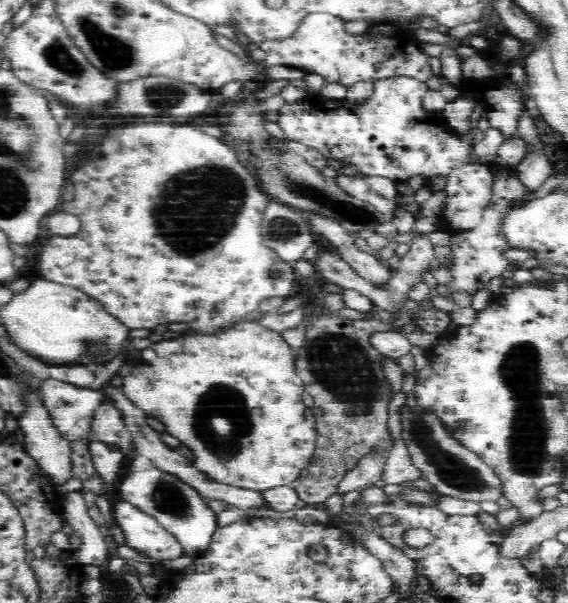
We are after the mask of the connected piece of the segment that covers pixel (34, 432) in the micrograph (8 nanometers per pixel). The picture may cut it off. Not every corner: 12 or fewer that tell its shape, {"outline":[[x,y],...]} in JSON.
{"outline":[[33,401],[18,420],[25,451],[54,489],[74,478],[72,443]]}

